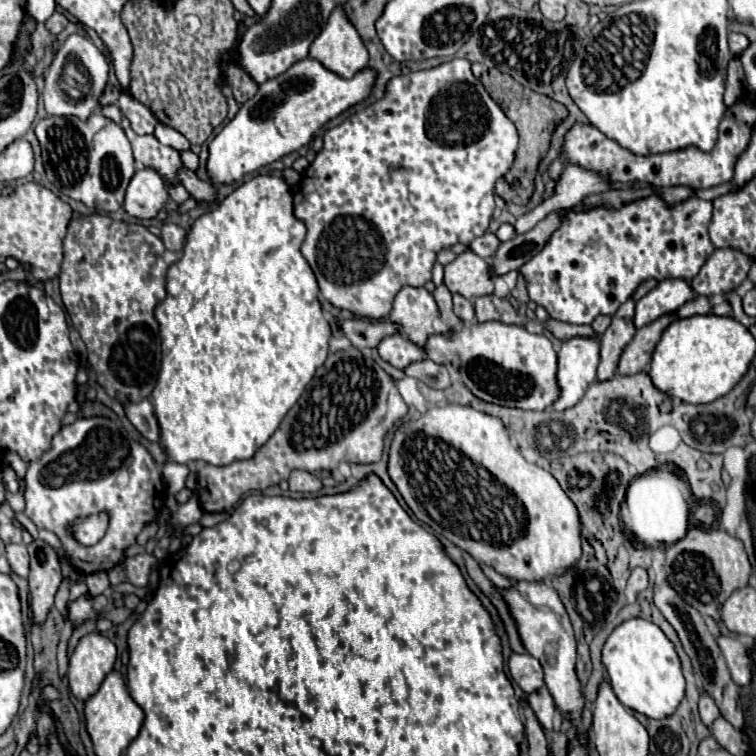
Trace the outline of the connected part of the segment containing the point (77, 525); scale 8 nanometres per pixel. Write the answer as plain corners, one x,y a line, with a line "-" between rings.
102,511
88,519
73,521
68,529
82,545
92,546
104,537
106,527
108,527
108,513

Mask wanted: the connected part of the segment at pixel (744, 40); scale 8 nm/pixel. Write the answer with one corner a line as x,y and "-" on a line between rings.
730,33
728,35
728,45
730,45
730,51
732,53
742,53
746,47
748,47
748,37
746,35
742,35
742,33

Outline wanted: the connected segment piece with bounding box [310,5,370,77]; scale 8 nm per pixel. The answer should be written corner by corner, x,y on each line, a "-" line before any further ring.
342,5
332,11
326,27
310,45
310,57
342,77
354,77
368,65
368,49

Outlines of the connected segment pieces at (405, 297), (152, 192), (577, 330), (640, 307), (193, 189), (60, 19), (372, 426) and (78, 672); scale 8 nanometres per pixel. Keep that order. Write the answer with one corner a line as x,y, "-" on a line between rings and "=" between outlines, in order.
402,287
394,299
394,307
390,313
390,321
400,323
400,333
408,337
412,343
416,343
420,349
424,349
424,343
428,341
428,337
436,333
432,329
432,323
438,317
440,317
440,311
436,307
436,301
424,287
=
144,167
134,173
126,189
124,209
138,219
154,219
168,199
168,189
156,169
=
548,319
544,325
562,341
572,339
572,337
596,337
590,325
570,325
570,323
560,323
556,319
=
682,279
660,281
648,295
644,295
636,303
634,325
640,329
640,327
656,321
664,313
676,311
692,297
694,297
694,291
688,281
682,281
=
182,167
180,171
176,171
176,177
188,189
188,193
192,193
192,197
196,201
208,201
208,203
216,201
216,187
212,183
208,183
208,181
200,181
196,177
196,173
192,173
190,169
=
58,11
44,23
44,27
46,27
50,33
54,33
54,35
58,35
66,25
68,25
68,19
66,19
62,13
58,13
=
356,347
330,353
316,371
302,397
286,413
276,433
264,443
252,459
236,461
224,467
196,463
198,495
204,511
232,511
244,493
264,491
270,485
288,479
294,469
332,471
340,461
374,463
382,457
384,437
408,413
408,405
398,393
394,379
=
90,633
76,645
70,667
68,667
68,687
72,695
80,701
92,697
104,677
112,671
116,661
116,647
110,639
100,633

